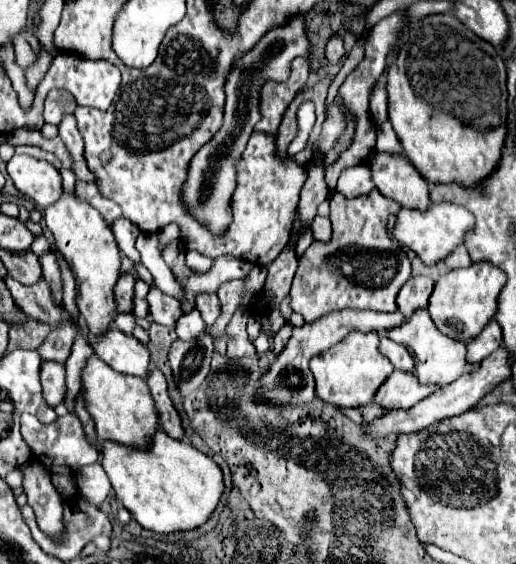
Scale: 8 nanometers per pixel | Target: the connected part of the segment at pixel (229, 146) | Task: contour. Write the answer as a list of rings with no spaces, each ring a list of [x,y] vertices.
[[[294,17],[288,25],[276,27],[268,31],[268,35],[262,37],[232,69],[228,75],[228,81],[224,85],[226,93],[226,105],[224,105],[224,125],[218,131],[218,135],[206,143],[192,159],[188,181],[182,191],[182,199],[186,199],[188,211],[204,221],[214,233],[222,233],[232,215],[230,215],[230,197],[236,187],[236,161],[248,141],[248,137],[254,131],[254,125],[260,121],[260,89],[268,79],[274,81],[286,81],[290,75],[290,61],[294,57],[306,57],[308,55],[308,39],[304,35],[304,23],[302,17]]]

